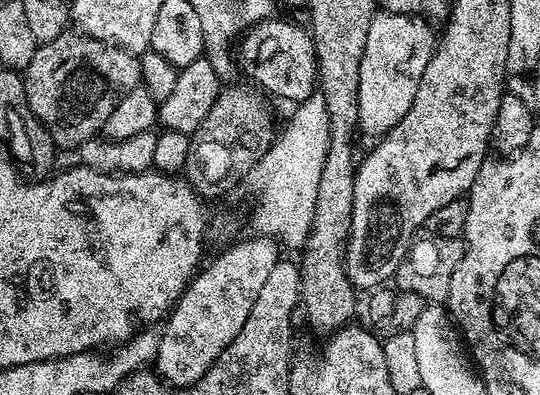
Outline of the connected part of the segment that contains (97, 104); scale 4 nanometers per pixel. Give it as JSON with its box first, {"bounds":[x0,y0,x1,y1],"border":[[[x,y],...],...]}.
{"bounds":[22,32,141,151],"border":[[[67,32],[39,45],[26,66],[22,83],[34,119],[48,128],[55,146],[73,151],[101,131],[108,116],[112,116],[112,108],[141,80],[135,55],[111,42],[101,42],[81,32]]]}

